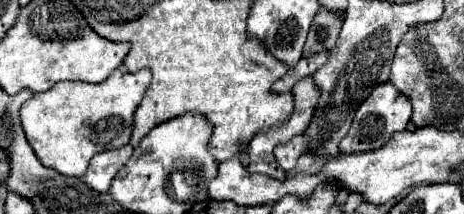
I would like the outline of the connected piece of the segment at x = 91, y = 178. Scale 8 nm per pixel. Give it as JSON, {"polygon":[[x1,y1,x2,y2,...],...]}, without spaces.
{"polygon":[[124,145,114,151,104,151,104,153,94,155,94,159,90,161,90,167,84,175,88,187,94,191,100,191,100,193,106,193,110,187,110,181,114,179,118,169,130,159,132,151,134,151,132,145]]}

